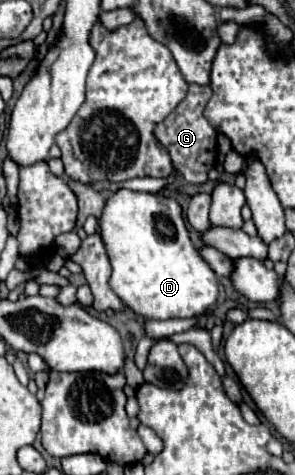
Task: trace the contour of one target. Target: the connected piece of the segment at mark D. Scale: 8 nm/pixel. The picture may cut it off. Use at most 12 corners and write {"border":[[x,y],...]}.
{"border":[[114,191],[110,287],[144,319],[200,317],[218,279],[174,197]]}

